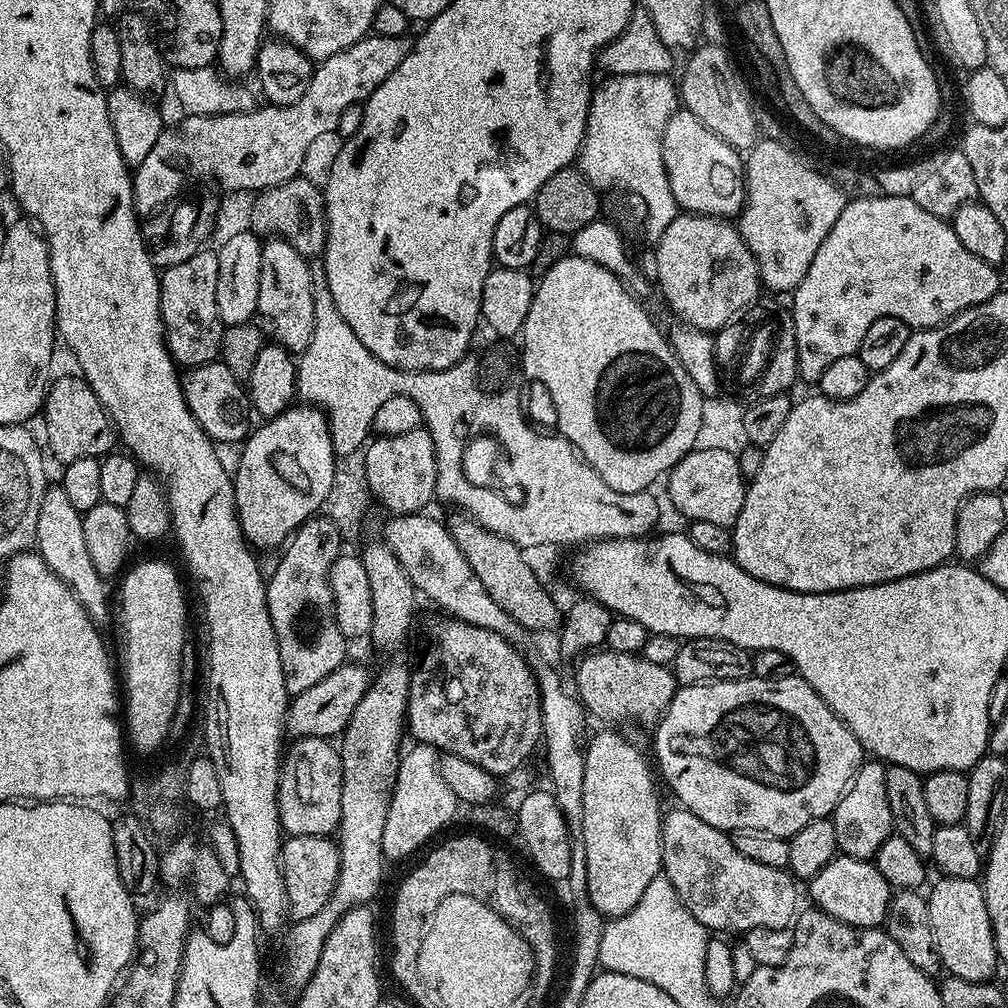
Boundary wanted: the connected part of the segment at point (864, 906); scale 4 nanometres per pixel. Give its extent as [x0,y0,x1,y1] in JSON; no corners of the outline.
[806,854,894,928]

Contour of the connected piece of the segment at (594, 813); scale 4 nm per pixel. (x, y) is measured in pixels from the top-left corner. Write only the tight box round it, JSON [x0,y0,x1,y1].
[582,730,664,918]

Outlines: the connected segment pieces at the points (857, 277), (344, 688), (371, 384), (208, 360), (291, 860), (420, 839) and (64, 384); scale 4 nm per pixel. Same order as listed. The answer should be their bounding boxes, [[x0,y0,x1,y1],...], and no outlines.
[[790,196,1001,382],[284,662,373,738],[296,263,478,449],[159,250,225,369],[280,836,340,921],[382,742,458,861],[44,375,117,465]]

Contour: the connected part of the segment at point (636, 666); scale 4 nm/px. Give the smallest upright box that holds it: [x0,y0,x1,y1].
[575,650,678,725]

